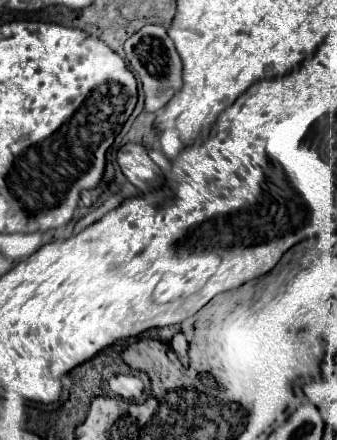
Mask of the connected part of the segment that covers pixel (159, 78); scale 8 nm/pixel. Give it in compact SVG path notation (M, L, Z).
M147 24L123 44L123 50L125 50L125 56L131 64L131 68L141 78L143 94L145 94L145 110L157 112L181 88L181 58L173 46L173 40L167 36L163 26Z

